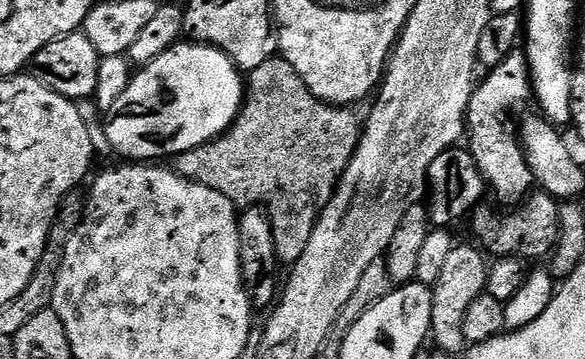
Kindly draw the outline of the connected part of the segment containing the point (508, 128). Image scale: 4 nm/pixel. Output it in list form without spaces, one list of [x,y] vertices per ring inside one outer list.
[[[518,50],[512,52],[499,66],[495,66],[488,73],[485,81],[478,83],[473,90],[473,97],[469,100],[469,115],[467,117],[467,147],[469,153],[475,158],[479,166],[481,175],[485,178],[485,183],[491,189],[491,196],[498,200],[496,203],[509,204],[501,206],[517,206],[522,203],[534,191],[535,183],[531,168],[525,157],[525,151],[518,133],[515,131],[515,124],[509,121],[509,115],[516,110],[520,104],[525,104],[533,96],[533,85],[529,75],[529,62],[524,51]]]

